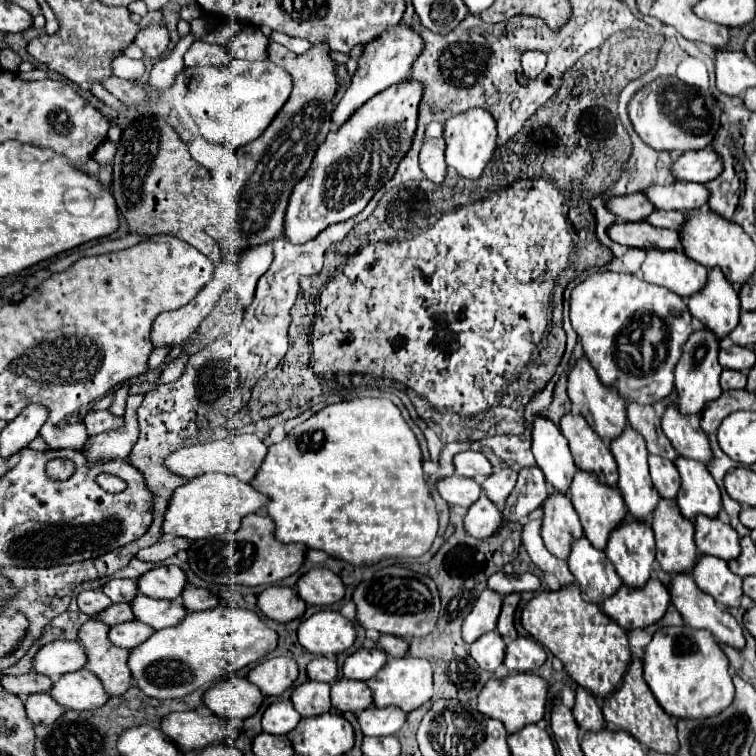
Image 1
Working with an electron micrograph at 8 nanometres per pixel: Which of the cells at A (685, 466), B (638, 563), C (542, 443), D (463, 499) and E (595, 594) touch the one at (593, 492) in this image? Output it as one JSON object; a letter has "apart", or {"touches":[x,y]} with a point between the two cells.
{"A":"apart","B":{"touches":[614,532]},"C":{"touches":[571,481]},"D":"apart","E":{"touches":[593,544]}}

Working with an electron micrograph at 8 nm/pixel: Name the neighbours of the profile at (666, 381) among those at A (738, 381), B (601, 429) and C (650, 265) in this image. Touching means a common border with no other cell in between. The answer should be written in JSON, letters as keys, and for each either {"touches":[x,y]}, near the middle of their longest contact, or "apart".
{"A":"apart","B":{"touches":[602,383]},"C":{"touches":[662,287]}}

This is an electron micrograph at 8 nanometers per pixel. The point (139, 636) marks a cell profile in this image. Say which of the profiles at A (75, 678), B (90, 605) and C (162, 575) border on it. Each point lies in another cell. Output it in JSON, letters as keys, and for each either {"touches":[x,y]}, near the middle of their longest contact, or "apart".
{"A":"apart","B":"apart","C":"apart"}

